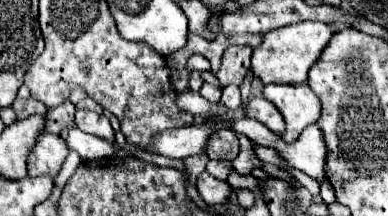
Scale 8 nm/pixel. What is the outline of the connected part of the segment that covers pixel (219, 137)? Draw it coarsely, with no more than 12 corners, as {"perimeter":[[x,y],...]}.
{"perimeter":[[219,130],[207,144],[211,160],[235,160],[239,154],[237,134]]}

